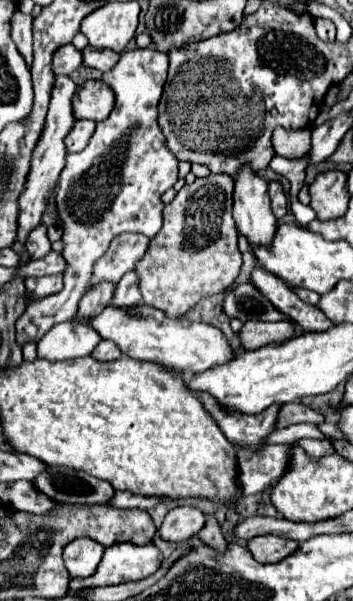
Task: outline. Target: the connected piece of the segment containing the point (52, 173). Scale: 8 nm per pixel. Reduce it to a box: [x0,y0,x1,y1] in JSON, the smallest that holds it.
[18,76,76,242]

